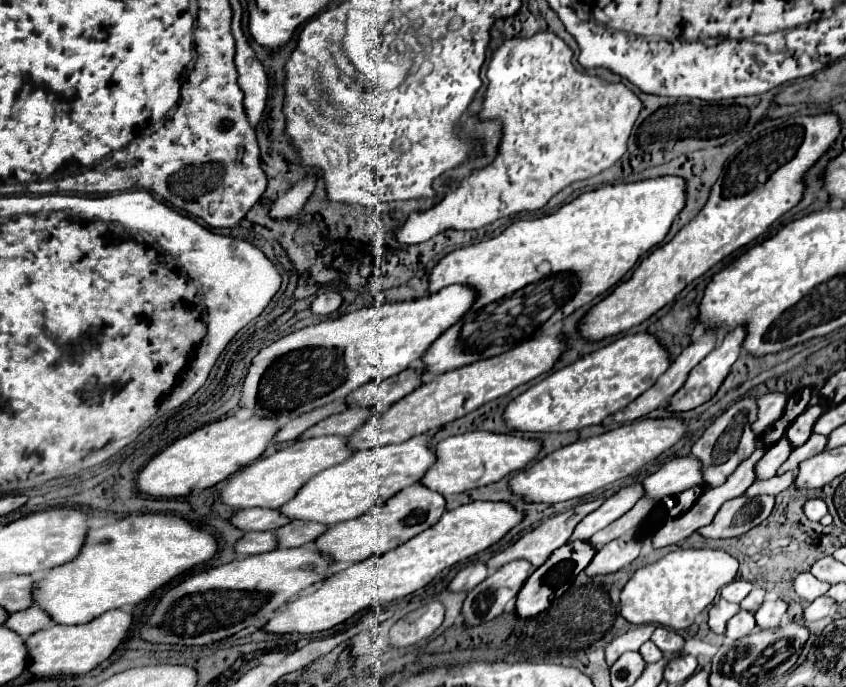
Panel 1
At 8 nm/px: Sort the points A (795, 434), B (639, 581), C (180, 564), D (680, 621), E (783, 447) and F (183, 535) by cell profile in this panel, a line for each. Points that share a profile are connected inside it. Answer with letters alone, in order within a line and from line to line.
A
B D
C F
E

